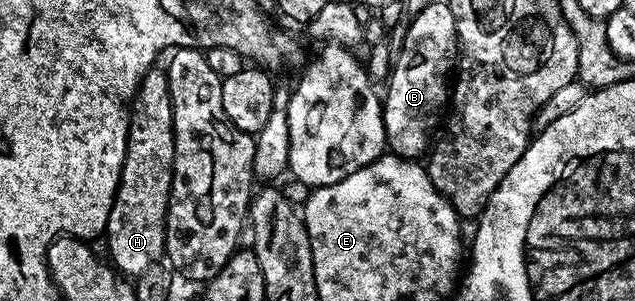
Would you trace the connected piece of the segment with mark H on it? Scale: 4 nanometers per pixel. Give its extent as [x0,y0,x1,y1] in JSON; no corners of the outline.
[103,67,175,279]

